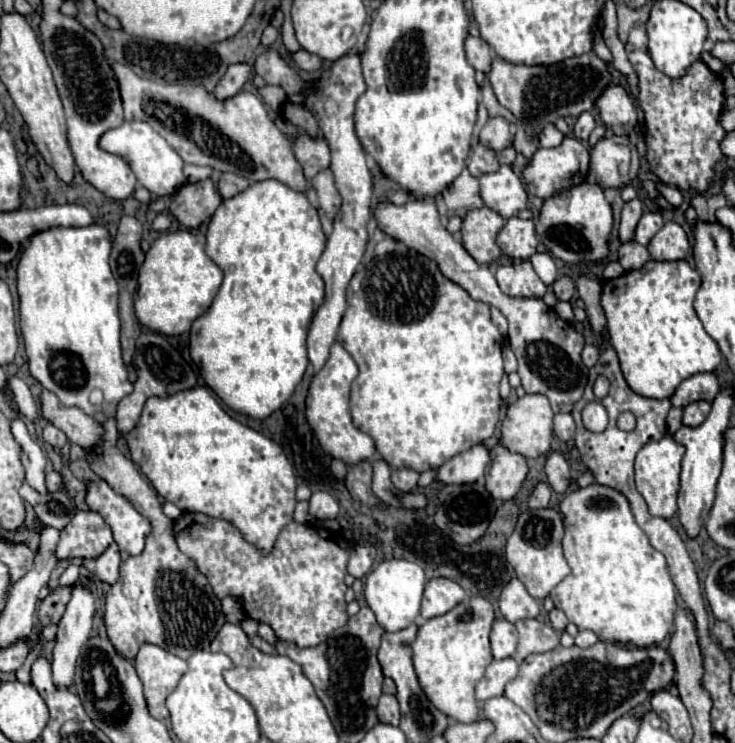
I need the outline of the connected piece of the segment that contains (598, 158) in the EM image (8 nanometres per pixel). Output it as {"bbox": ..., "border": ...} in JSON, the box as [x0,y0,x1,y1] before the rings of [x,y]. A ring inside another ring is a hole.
{"bbox":[588,136,640,188],"border":[[[630,136],[602,138],[590,150],[588,182],[600,188],[622,188],[636,178],[640,160]]]}

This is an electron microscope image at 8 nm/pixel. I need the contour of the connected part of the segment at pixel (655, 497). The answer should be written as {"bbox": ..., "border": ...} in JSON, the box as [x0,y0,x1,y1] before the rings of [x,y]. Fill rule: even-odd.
{"bbox":[636,434,684,518],"border":[[[666,434],[662,440],[646,444],[636,456],[636,488],[644,496],[648,510],[652,516],[672,518],[676,514],[676,496],[678,496],[678,474],[680,460],[684,456],[684,446],[674,440],[674,436]]]}

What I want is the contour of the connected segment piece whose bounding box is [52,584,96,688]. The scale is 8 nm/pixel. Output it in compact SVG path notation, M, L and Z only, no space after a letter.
M74 584L70 602L66 604L66 610L64 610L64 614L60 618L60 624L58 624L58 636L56 636L56 646L54 646L54 654L52 654L52 674L54 674L54 684L58 688L66 688L74 680L74 664L76 664L80 648L90 638L94 612L96 612L96 608L94 608L92 590L84 584Z

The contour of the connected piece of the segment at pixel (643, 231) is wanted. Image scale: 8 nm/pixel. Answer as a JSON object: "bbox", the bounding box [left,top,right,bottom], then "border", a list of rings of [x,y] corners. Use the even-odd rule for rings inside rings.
{"bbox":[634,212,664,246],"border":[[[646,212],[646,214],[640,218],[638,226],[636,226],[634,240],[646,246],[646,244],[652,240],[652,236],[662,228],[662,224],[664,224],[664,220],[662,220],[662,216],[660,216],[658,212]]]}

